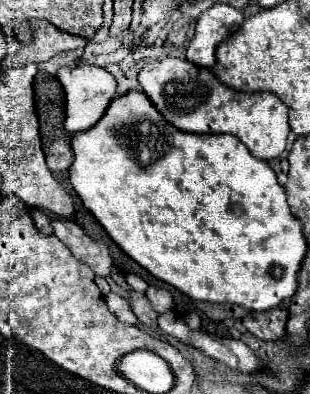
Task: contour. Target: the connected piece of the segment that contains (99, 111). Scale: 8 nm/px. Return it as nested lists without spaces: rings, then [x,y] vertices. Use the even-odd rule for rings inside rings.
[[[83,64],[77,68],[61,68],[57,78],[65,90],[65,130],[69,134],[89,130],[91,124],[97,124],[97,120],[105,114],[105,108],[109,108],[117,92],[117,80],[105,68],[93,64]]]

